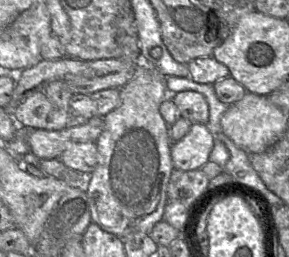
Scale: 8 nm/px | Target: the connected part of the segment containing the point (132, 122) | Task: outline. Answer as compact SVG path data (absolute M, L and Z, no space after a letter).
M137 64L131 80L120 89L119 106L103 117L103 131L95 142L98 163L95 170L86 176L84 190L88 197L91 221L121 239L134 232L150 234L154 225L164 218L169 201L167 187L174 167L170 154L169 126L162 118L159 106L165 99L173 99L174 95L166 87L165 76L154 68Z

